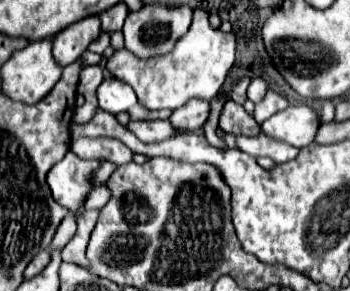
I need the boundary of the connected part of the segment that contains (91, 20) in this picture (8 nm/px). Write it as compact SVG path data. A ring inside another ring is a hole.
M87 16L79 22L73 22L65 30L53 36L53 54L59 64L67 66L79 60L79 56L87 50L87 44L93 42L101 34L99 16Z

